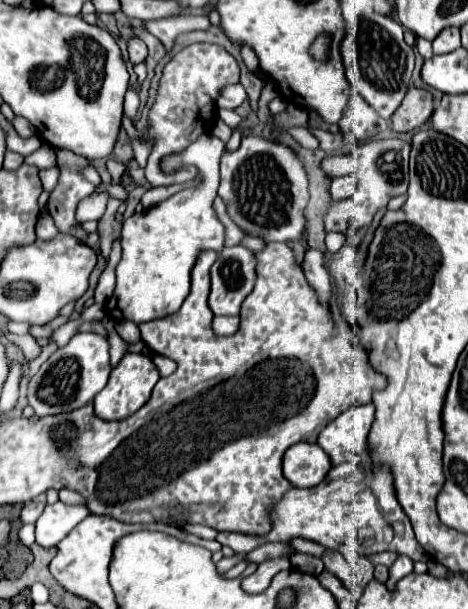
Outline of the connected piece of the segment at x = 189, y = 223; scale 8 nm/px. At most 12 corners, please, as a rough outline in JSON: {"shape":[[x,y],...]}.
{"shape":[[222,140],[164,160],[200,184],[122,222],[104,306],[136,324],[174,314],[200,252],[224,248],[212,210]]}

